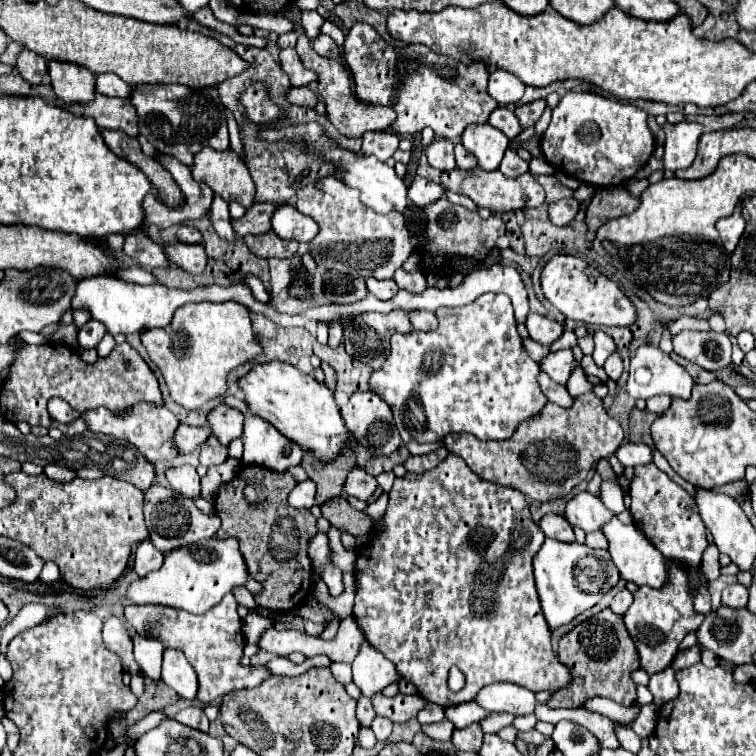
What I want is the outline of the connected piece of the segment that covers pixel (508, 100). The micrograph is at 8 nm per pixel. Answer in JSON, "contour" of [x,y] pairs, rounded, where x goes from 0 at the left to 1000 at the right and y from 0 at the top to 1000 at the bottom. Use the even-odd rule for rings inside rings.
{"contour":[[[667,91],[648,94],[646,104],[646,123],[659,131],[661,139],[680,139],[690,131],[696,112],[688,110],[688,104]]]}

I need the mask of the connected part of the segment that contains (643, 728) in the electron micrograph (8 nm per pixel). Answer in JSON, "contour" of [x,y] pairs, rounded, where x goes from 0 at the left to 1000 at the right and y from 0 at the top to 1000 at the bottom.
{"contour":[[[857,930],[847,938],[847,946],[841,948],[836,964],[841,970],[847,970],[849,975],[857,975],[865,970],[865,962],[868,962],[868,943],[870,943],[870,935],[868,930]]]}

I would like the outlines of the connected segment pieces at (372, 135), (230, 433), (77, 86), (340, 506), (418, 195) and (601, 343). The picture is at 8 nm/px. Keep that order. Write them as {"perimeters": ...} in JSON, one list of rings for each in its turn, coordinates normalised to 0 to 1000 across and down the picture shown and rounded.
{"perimeters":[[[[489,173],[479,179],[479,202],[495,205],[503,213],[513,213],[526,197],[526,181],[516,173]]],[[[288,536],[286,541],[280,541],[275,549],[275,562],[280,567],[280,575],[286,575],[286,581],[294,589],[302,589],[307,581],[315,581],[320,575],[320,560],[323,560],[323,546],[315,541],[307,541],[302,536]]],[[[63,81],[63,99],[71,123],[87,136],[124,131],[124,97],[90,81]]],[[[442,657],[434,665],[426,665],[423,673],[426,684],[431,684],[442,697],[466,705],[468,710],[484,708],[492,697],[492,687],[481,676],[466,673],[458,657]]],[[[548,234],[545,245],[540,247],[540,261],[548,271],[553,274],[561,274],[561,271],[569,271],[571,266],[582,263],[582,258],[587,255],[585,245],[574,242],[574,239],[566,239],[561,234]]],[[[788,438],[786,440],[786,480],[791,485],[799,485],[799,478],[804,475],[804,470],[810,470],[815,464],[815,454],[807,443],[802,443],[799,438]]]]}

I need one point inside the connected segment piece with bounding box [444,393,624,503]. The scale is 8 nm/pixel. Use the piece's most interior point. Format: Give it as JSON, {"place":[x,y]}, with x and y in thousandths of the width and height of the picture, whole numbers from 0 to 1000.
{"place":[728,599]}

